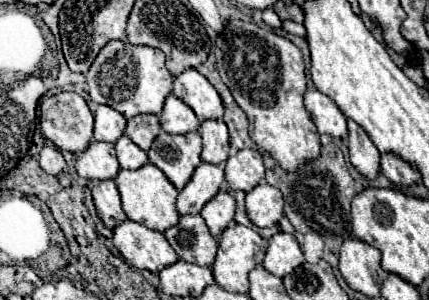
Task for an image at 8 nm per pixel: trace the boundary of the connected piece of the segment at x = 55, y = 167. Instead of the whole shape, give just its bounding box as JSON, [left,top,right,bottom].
[39,144,65,174]

